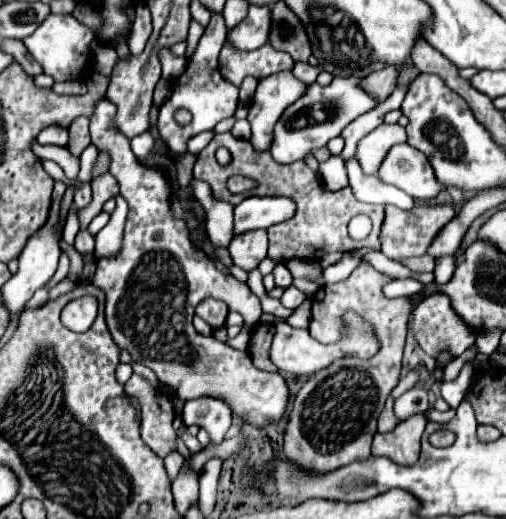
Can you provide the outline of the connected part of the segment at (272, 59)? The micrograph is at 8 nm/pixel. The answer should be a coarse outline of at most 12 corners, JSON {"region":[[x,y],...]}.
{"region":[[225,44],[219,72],[235,86],[291,68],[293,58],[269,44],[237,52]]}

